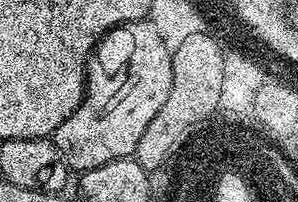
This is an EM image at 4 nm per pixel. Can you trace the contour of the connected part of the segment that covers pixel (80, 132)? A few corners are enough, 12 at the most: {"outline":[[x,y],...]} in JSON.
{"outline":[[147,19],[108,31],[55,130],[72,172],[130,159],[173,89]]}

